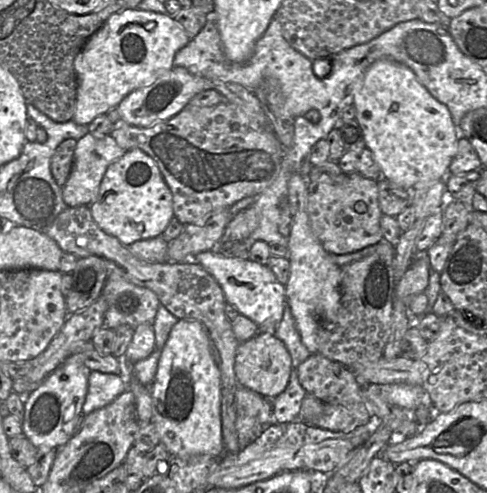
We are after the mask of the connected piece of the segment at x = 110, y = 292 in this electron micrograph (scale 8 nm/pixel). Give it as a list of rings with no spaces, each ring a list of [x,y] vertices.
[[[109,273],[102,295],[108,303],[104,326],[110,329],[122,324],[134,329],[143,323],[153,323],[160,305],[152,290],[133,284],[117,273]]]

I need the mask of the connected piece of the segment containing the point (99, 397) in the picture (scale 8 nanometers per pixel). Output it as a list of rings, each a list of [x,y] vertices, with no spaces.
[[[92,370],[88,378],[88,390],[82,414],[87,415],[108,405],[127,389],[128,384],[120,373]]]

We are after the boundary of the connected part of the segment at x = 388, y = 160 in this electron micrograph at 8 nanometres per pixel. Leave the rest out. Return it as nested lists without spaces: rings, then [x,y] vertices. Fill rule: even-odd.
[[[379,59],[367,69],[362,88],[353,100],[358,121],[368,148],[378,164],[381,177],[406,190],[419,182],[442,180],[457,152],[461,137],[448,108],[436,100],[406,65],[391,59]]]

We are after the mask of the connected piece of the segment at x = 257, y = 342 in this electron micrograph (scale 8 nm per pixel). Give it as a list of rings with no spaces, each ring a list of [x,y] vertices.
[[[258,333],[238,345],[234,362],[237,382],[267,399],[273,399],[285,390],[291,370],[291,356],[284,343],[275,334]]]

